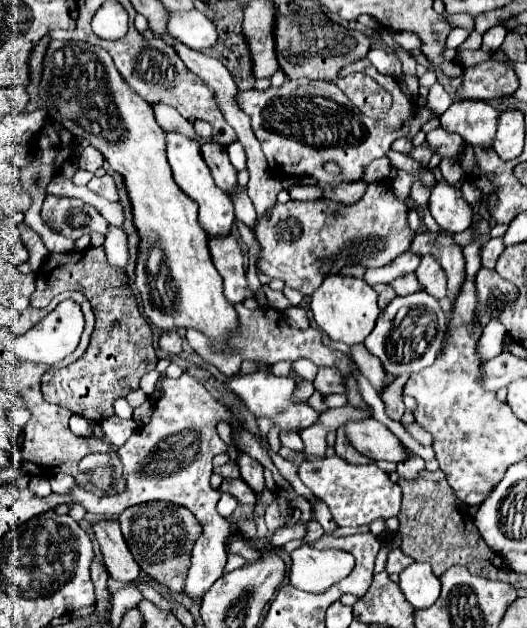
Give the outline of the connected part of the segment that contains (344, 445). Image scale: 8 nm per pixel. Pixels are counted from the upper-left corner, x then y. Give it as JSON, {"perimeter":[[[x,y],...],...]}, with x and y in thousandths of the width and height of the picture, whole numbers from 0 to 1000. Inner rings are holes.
{"perimeter":[[[639,683],[639,702],[636,702],[636,721],[651,731],[658,731],[662,737],[674,737],[674,740],[696,740],[696,737],[708,737],[708,731],[685,725],[666,705],[662,699],[655,699],[655,686],[643,686]]]}

